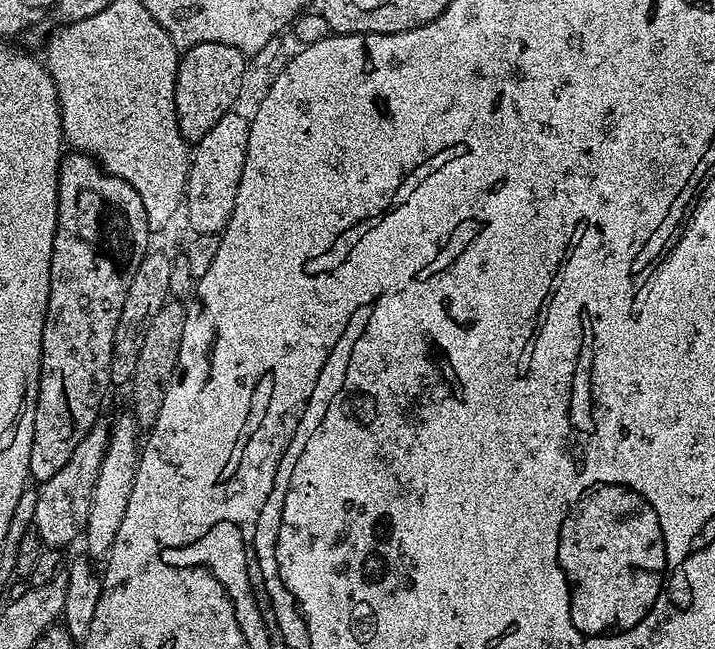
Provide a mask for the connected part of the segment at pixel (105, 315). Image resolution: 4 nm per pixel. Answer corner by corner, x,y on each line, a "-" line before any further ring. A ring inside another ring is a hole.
72,150
63,157
60,213
52,251
52,289
44,319
40,393
34,414
34,442
28,467
33,481
43,482
54,478
54,474
58,474
58,470
70,462
70,454
78,450
78,444
101,419
100,403
112,384
111,356
115,331
118,330
130,284
138,273
139,264
150,251
148,235
148,210
134,186
105,171
87,152

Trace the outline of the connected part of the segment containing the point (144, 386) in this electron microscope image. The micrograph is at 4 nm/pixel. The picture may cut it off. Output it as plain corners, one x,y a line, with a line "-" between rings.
174,300
167,301
148,330
145,345
138,361
138,368
132,381
136,402
132,410
142,426
155,425
166,400
166,394
179,375
182,340
185,338
189,315
189,309
186,310
182,303
174,302

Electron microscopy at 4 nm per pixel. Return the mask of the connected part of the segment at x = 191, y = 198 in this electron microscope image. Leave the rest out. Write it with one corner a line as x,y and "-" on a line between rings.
240,110
227,112
201,140
195,141
190,156
188,186
186,189
186,212
193,233
223,233
234,214
238,202
238,190
248,157
248,143
252,121

